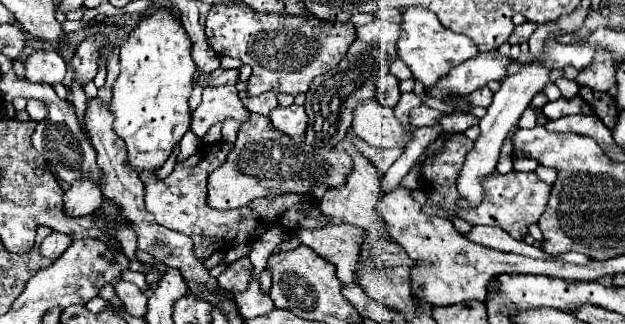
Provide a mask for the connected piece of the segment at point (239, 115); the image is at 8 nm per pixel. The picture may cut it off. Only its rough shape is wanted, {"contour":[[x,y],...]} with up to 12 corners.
{"contour":[[235,86],[203,88],[189,130],[203,138],[225,118],[245,122],[249,110]]}

